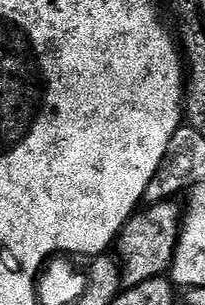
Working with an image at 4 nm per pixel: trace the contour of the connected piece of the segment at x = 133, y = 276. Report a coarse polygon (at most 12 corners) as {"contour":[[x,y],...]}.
{"contour":[[183,207],[139,209],[116,239],[123,287],[163,277]]}

